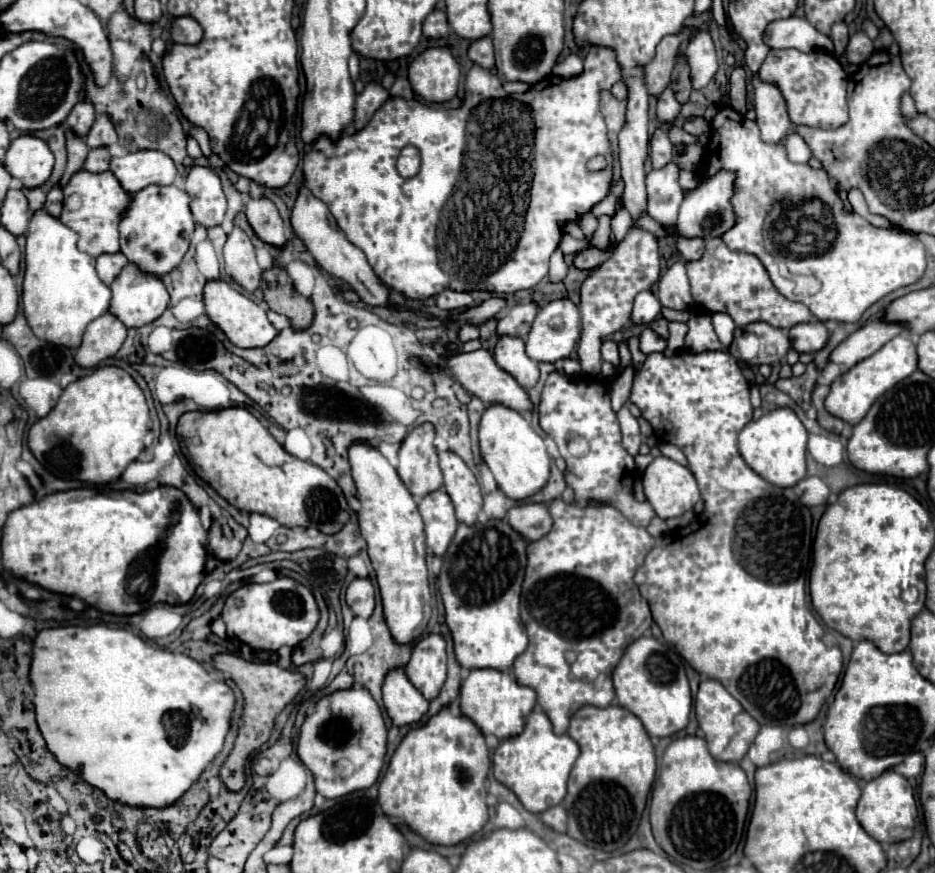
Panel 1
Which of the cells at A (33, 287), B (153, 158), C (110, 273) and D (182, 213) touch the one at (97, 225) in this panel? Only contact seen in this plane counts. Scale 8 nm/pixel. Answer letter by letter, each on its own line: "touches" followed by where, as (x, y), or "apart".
A: touches (77, 239)
B: touches (119, 182)
C: touches (107, 253)
D: touches (119, 221)

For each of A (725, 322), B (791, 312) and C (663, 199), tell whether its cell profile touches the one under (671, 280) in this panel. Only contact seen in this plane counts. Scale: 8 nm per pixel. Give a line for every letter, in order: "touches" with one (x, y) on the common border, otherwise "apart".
A: apart
B: touches (690, 290)
C: apart

